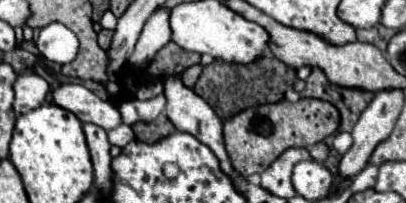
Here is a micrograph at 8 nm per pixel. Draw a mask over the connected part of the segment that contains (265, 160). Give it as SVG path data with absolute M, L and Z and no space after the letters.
M301 98L295 104L277 102L243 110L241 114L225 122L223 136L233 168L243 178L249 178L255 172L261 174L287 148L307 148L325 140L329 134L335 134L339 130L339 124L341 116L333 104L317 98Z

